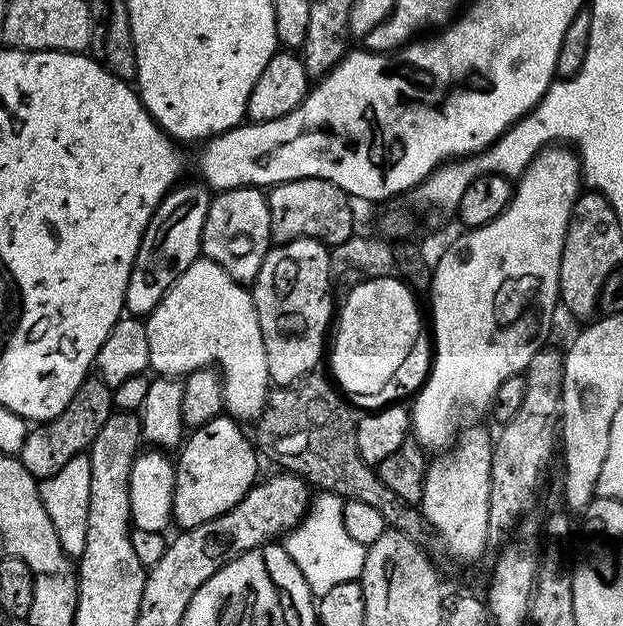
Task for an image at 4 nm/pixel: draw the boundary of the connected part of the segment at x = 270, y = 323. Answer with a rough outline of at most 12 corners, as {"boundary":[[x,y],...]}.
{"boundary":[[316,238],[272,245],[250,287],[269,376],[324,357],[329,262]]}

